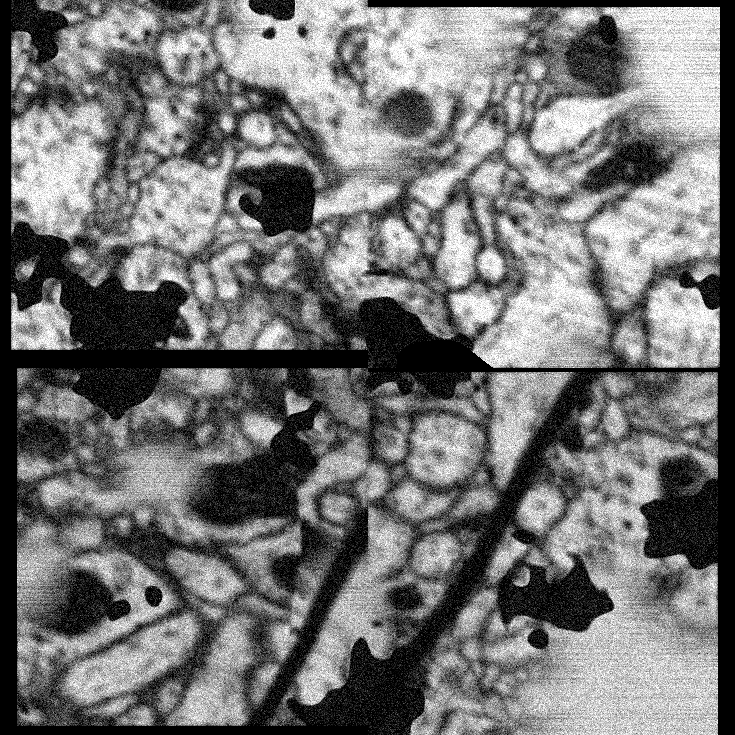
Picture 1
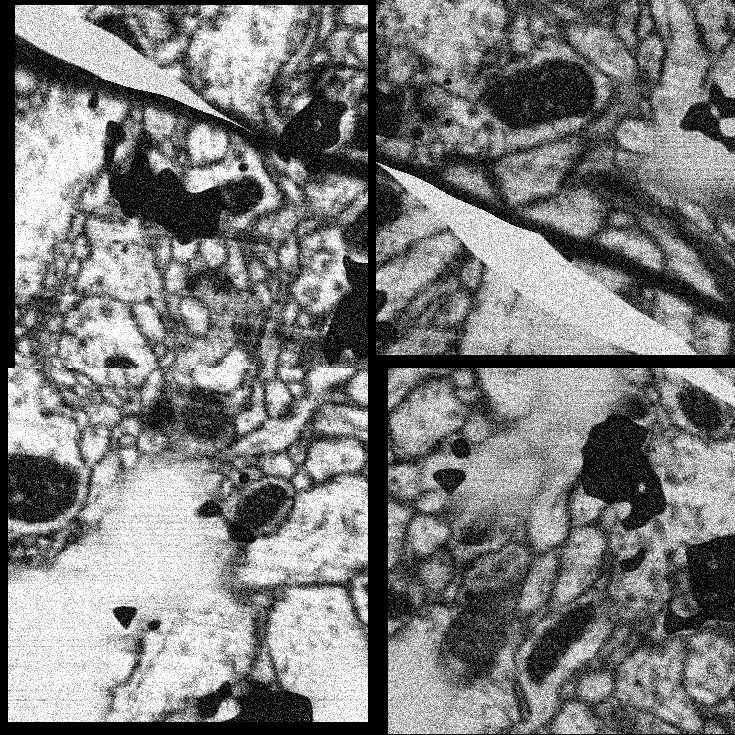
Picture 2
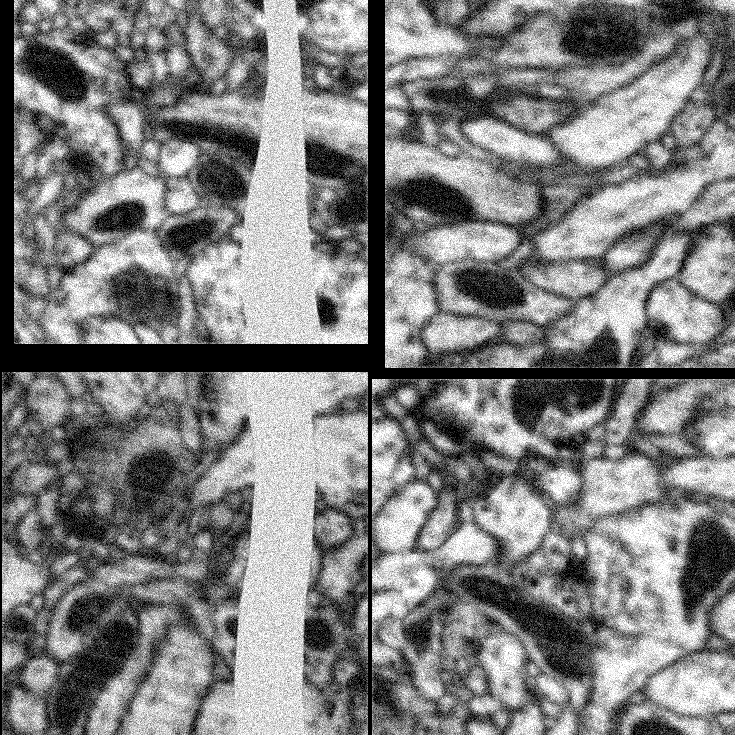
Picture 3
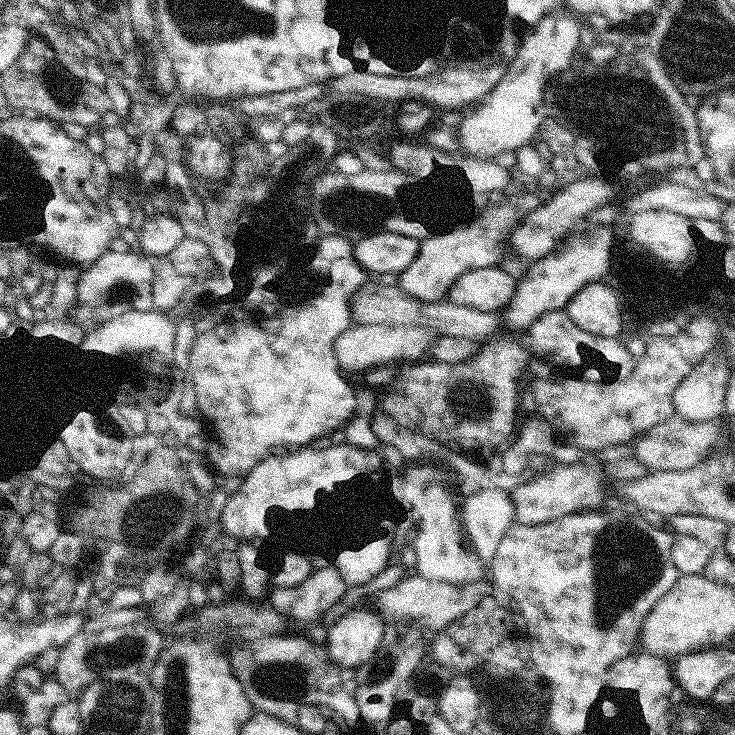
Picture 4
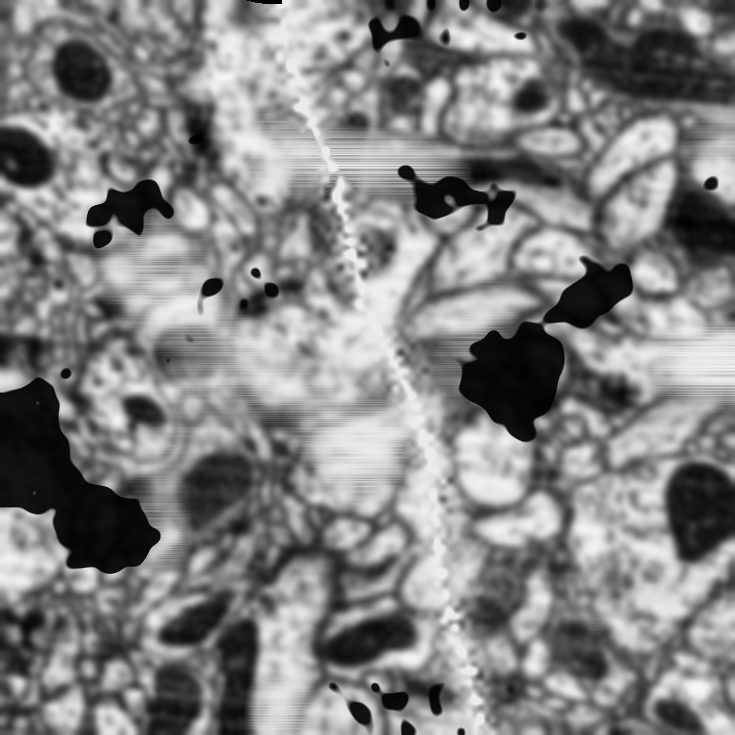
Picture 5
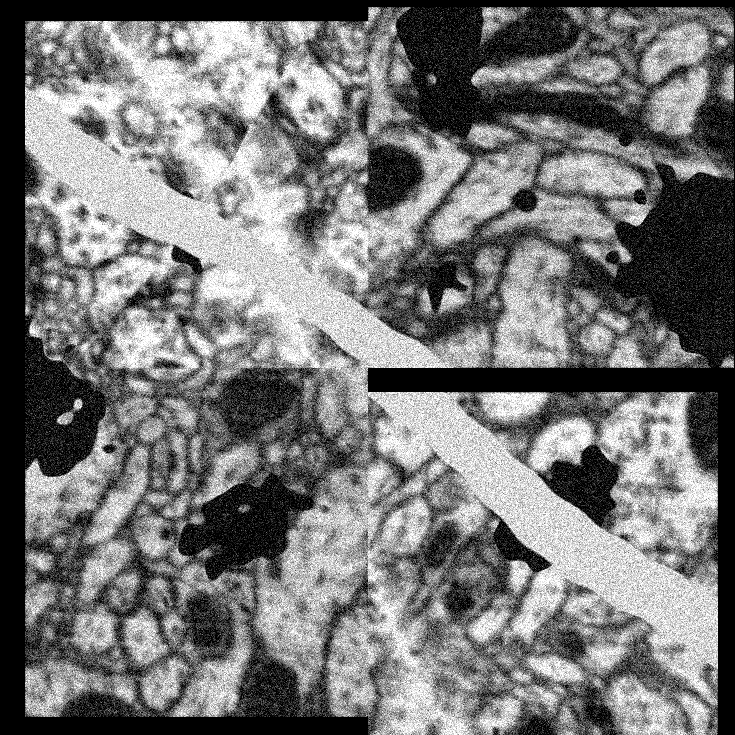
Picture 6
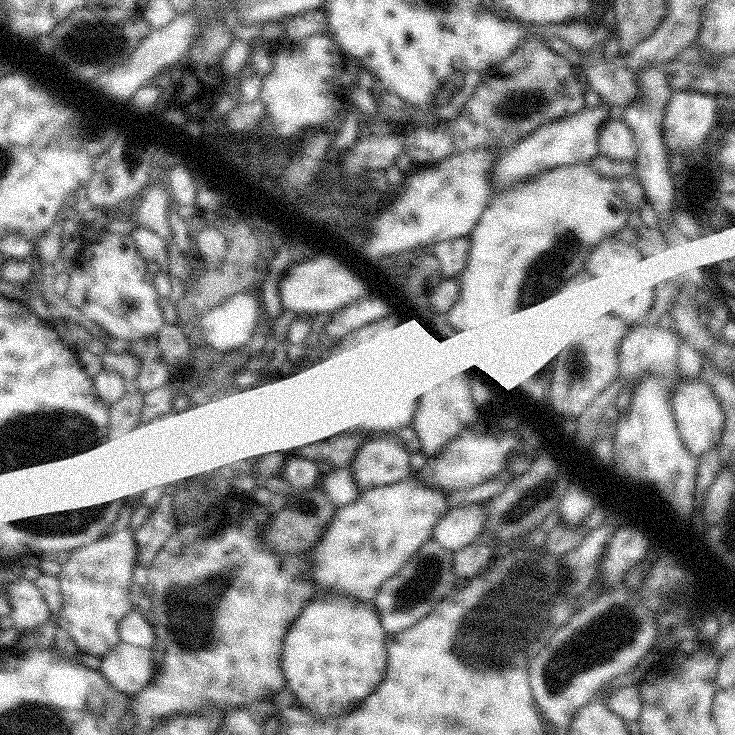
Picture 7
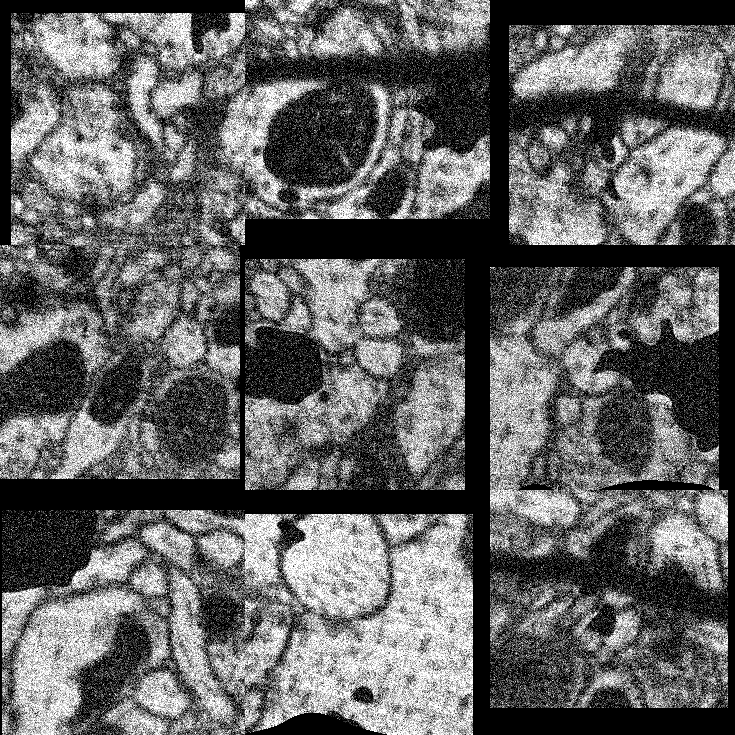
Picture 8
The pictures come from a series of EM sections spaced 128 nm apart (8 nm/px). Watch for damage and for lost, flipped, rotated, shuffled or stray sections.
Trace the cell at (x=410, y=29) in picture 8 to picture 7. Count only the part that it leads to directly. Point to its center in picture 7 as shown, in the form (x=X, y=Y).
(x=152, y=212)

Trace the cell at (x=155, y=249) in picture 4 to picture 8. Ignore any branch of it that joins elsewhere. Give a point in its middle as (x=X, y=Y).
(x=184, y=343)

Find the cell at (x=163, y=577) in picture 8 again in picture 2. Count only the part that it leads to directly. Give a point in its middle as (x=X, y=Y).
(x=640, y=136)

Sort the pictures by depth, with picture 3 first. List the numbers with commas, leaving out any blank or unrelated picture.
3, 4, 5, 6, 1, 2, 7, 8

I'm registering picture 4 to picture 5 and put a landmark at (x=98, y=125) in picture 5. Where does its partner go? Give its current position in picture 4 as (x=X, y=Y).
(x=76, y=138)

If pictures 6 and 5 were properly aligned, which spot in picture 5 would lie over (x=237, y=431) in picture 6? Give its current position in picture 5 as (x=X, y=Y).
(x=204, y=508)

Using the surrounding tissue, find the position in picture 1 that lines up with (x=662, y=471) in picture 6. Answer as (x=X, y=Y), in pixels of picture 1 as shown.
(x=611, y=526)

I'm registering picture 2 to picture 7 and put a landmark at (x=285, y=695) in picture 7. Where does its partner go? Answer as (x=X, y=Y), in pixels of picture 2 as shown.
(x=276, y=662)

